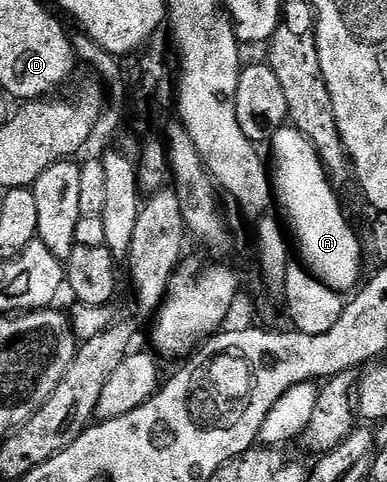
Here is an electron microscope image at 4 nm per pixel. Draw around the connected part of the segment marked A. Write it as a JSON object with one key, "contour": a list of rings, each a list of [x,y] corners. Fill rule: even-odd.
{"contour":[[[288,124],[272,136],[269,149],[269,182],[273,187],[273,198],[276,203],[279,201],[278,209],[285,215],[294,245],[295,242],[299,245],[302,265],[328,288],[338,292],[354,291],[364,277],[365,246],[363,248],[359,243],[359,238],[339,203],[340,191],[331,185],[327,169],[317,156],[317,148],[313,148],[309,139]]]}

